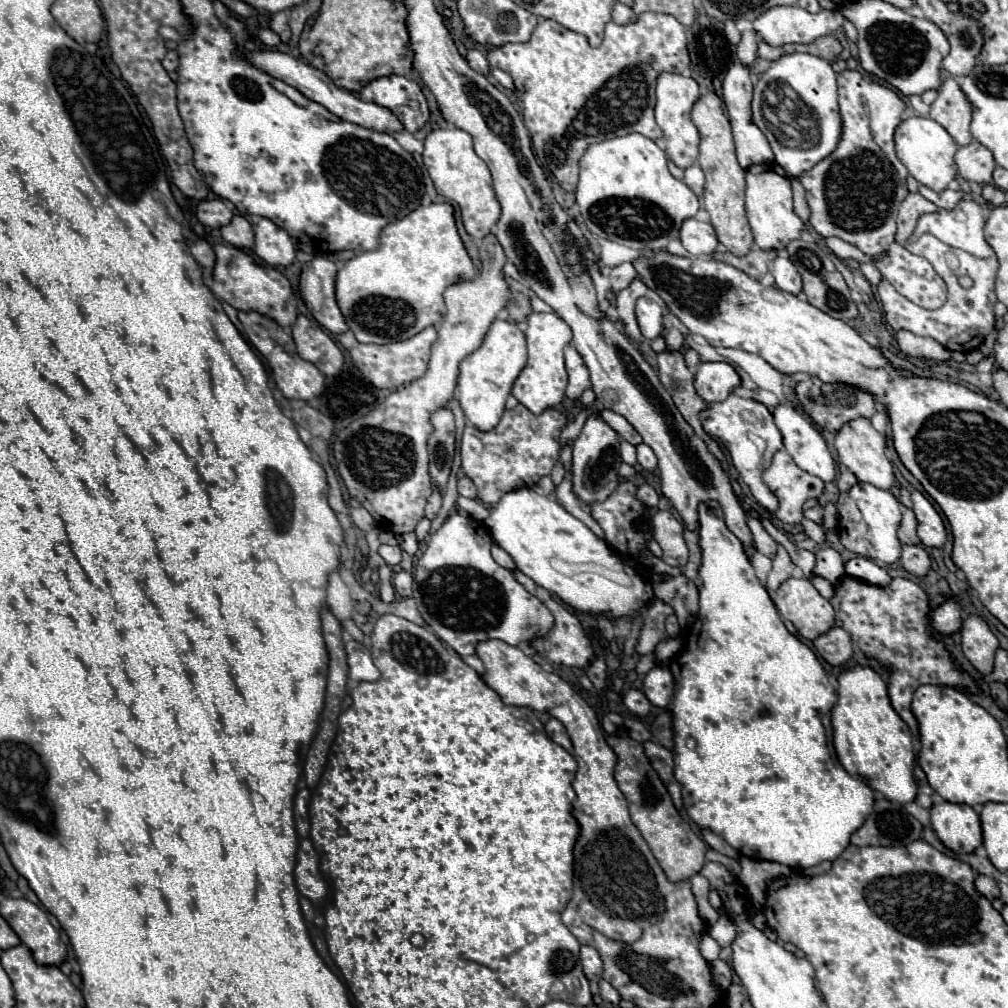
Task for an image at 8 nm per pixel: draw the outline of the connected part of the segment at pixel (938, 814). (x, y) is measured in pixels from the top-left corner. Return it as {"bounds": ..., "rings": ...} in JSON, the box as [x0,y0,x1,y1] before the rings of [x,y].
{"bounds":[930,804,982,854],"rings":[[[934,804],[930,808],[932,828],[940,842],[954,854],[970,854],[982,844],[978,814],[966,804]]]}

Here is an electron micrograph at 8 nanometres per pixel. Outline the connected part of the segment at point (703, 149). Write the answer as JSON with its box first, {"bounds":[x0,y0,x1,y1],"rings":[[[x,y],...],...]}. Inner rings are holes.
{"bounds":[690,90,754,254],"rings":[[[714,90],[704,92],[692,112],[690,118],[694,126],[700,132],[700,156],[698,164],[706,174],[706,186],[704,186],[704,208],[710,214],[712,226],[718,234],[718,240],[732,252],[732,254],[746,254],[754,246],[754,236],[748,224],[746,208],[744,208],[744,190],[746,190],[746,172],[740,168],[734,152],[734,142],[732,142],[732,128],[730,120],[724,112],[724,102]]]}

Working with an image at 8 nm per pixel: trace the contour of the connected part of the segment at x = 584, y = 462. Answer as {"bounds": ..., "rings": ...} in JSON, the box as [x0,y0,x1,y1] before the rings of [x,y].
{"bounds":[572,416,622,506],"rings":[[[592,416],[586,420],[580,436],[572,442],[572,488],[576,498],[584,506],[592,506],[594,502],[606,500],[618,486],[618,468],[622,464],[620,458],[620,438],[610,426],[606,426],[600,418]]]}

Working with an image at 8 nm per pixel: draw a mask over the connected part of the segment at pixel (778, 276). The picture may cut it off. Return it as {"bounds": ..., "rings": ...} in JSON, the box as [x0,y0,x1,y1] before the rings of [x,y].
{"bounds":[774,256,802,294],"rings":[[[778,256],[776,258],[774,280],[776,280],[776,286],[784,292],[790,292],[790,294],[800,294],[802,292],[802,278],[800,278],[798,270],[794,268],[794,264],[790,262],[788,256]]]}

